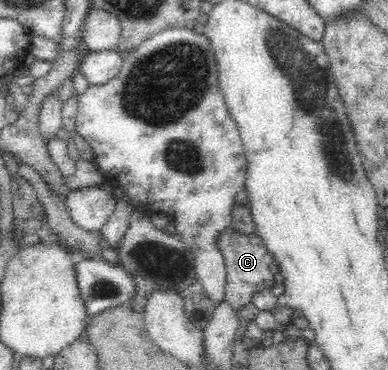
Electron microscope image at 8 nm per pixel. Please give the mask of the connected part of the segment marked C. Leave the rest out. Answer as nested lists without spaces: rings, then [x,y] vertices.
[[[230,226],[219,238],[219,247],[224,254],[227,266],[227,285],[224,300],[234,310],[239,310],[250,302],[254,292],[270,290],[276,284],[276,275],[280,273],[278,262],[255,232],[246,235]]]

